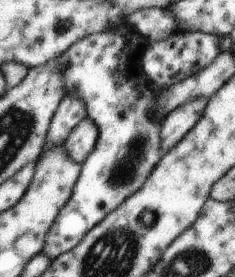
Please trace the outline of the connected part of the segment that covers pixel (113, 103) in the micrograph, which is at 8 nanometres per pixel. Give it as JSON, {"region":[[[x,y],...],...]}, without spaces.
{"region":[[[125,25],[125,28],[129,30],[127,34],[118,29],[91,34],[59,57],[63,60],[67,93],[87,104],[88,116],[95,120],[100,133],[95,150],[82,164],[82,175],[71,200],[59,212],[47,234],[42,253],[53,261],[77,247],[90,230],[139,192],[163,157],[161,132],[164,121],[161,120],[159,126],[149,122],[155,98],[162,88],[152,82],[142,66],[142,58],[151,42],[131,25]]]}

